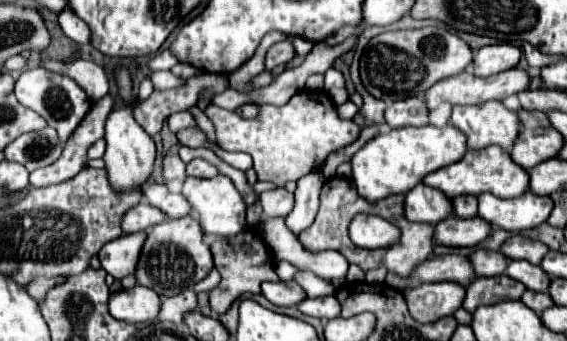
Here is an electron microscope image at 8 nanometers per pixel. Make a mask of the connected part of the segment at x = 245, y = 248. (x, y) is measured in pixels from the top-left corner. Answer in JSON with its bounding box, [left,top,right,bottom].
[210,228,278,314]

